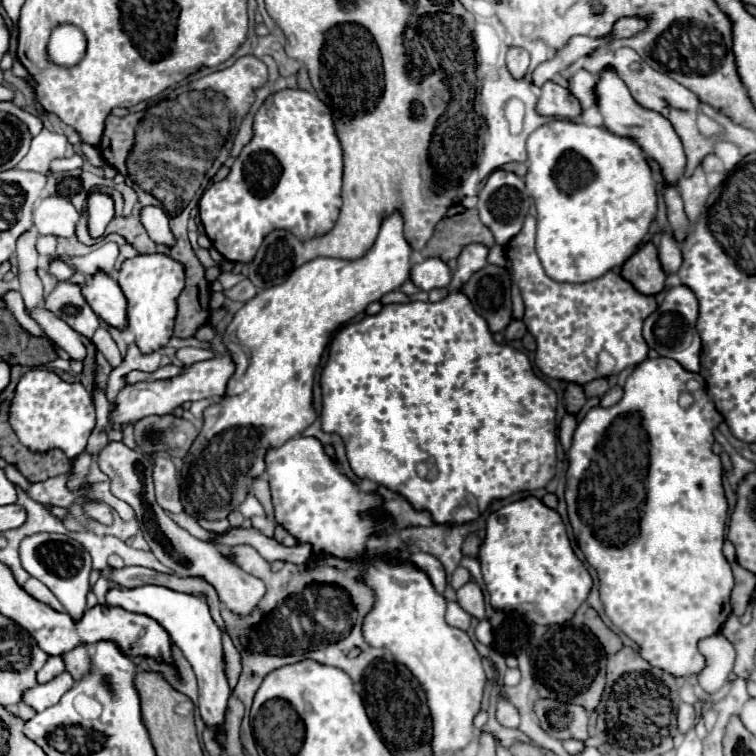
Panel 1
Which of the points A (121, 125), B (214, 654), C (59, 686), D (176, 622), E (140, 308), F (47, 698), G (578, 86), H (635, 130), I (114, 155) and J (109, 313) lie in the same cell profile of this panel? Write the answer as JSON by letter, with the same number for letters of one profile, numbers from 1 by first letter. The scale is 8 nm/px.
{"A":1,"B":2,"C":3,"D":2,"E":4,"F":3,"G":5,"H":6,"I":1,"J":7}

